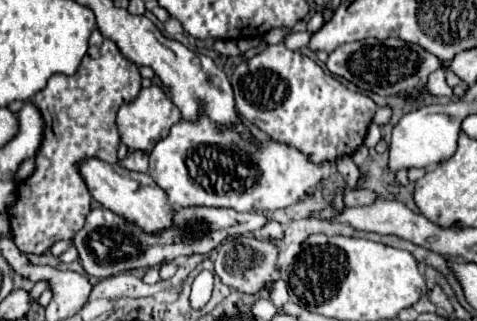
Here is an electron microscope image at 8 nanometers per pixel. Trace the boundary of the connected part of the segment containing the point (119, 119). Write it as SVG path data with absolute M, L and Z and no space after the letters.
M152 84L148 88L140 88L134 102L122 104L116 114L116 126L118 126L118 134L120 134L122 144L128 150L142 150L146 154L156 146L156 142L160 138L166 138L172 124L176 124L180 120L182 120L180 110L174 106L174 102L168 98L168 94L158 84Z

